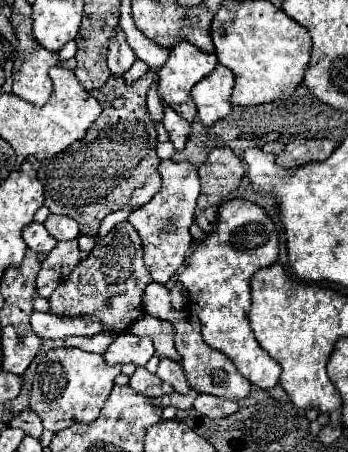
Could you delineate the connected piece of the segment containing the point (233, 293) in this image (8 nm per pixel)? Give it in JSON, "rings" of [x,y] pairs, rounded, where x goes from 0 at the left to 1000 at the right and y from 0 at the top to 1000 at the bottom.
{"rings":[[[661,440],[626,462],[626,502],[592,529],[557,529],[557,555],[540,573],[540,591],[517,604],[517,626],[540,639],[546,688],[580,710],[586,754],[655,785],[678,816],[736,856],[782,861],[805,838],[805,808],[741,763],[718,715],[718,617],[724,608],[782,586],[799,569],[805,515],[770,471],[713,445]]]}

